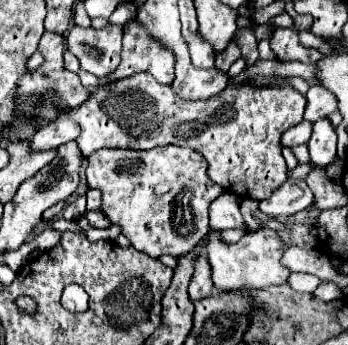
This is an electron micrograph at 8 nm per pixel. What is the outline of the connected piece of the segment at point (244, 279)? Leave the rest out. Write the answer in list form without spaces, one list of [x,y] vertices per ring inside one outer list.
[[[275,230],[249,232],[237,244],[219,242],[219,232],[211,232],[207,244],[207,258],[211,264],[211,278],[217,292],[227,294],[243,288],[265,288],[271,284],[285,284],[291,270],[281,262],[283,252],[285,252],[285,244],[283,240],[279,240],[279,234]]]

